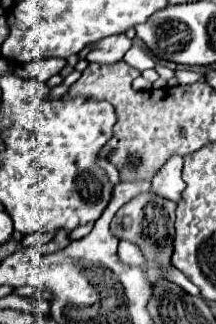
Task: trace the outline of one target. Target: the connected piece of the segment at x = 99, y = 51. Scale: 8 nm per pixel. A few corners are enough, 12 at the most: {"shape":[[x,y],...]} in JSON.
{"shape":[[127,35],[101,39],[89,63],[117,63],[131,47]]}

